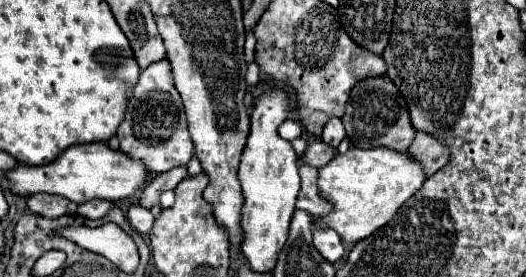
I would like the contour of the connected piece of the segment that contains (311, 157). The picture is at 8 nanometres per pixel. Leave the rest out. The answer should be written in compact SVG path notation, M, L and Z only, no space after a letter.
M313 141L309 147L307 147L307 151L303 153L303 163L307 163L307 165L313 165L313 167L317 167L317 169L321 169L323 165L327 165L331 159L333 159L333 155L337 153L337 149L335 147L331 147L331 145L325 145L323 141Z

